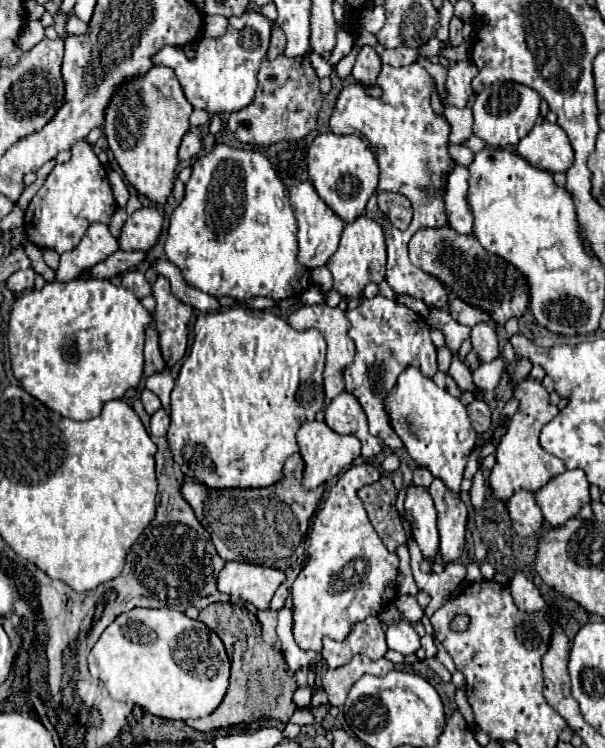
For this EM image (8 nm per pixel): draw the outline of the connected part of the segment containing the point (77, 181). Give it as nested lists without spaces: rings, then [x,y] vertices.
[[[78,142],[72,148],[72,158],[66,164],[56,164],[54,170],[48,174],[46,182],[32,198],[26,208],[24,230],[30,242],[40,248],[52,248],[58,254],[68,252],[78,244],[84,236],[86,228],[92,222],[108,224],[110,216],[116,210],[116,202],[110,190],[110,182],[106,176],[104,166],[100,164],[98,156],[94,154],[88,142]]]

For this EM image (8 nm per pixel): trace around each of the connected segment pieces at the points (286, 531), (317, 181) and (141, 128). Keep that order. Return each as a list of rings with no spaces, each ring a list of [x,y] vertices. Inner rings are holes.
[[[294,454],[284,464],[284,478],[262,490],[210,490],[190,478],[184,478],[182,496],[194,508],[194,514],[210,532],[216,552],[224,560],[238,560],[286,570],[302,554],[302,542],[310,526],[310,518],[322,498],[324,486],[306,490],[302,486],[304,460]]]
[[[320,134],[314,138],[308,150],[308,174],[318,192],[318,196],[338,212],[344,222],[354,222],[358,216],[364,214],[368,198],[374,194],[378,186],[378,162],[372,154],[370,146],[360,136],[338,136],[338,134]],[[350,182],[352,182],[352,196],[350,196]]]
[[[154,66],[146,76],[124,82],[106,108],[104,132],[116,162],[138,194],[156,204],[166,204],[172,192],[178,166],[178,146],[190,128],[190,112],[192,106],[186,100],[174,70],[166,66]]]

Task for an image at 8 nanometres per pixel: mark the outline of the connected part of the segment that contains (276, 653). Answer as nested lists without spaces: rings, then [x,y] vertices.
[[[218,602],[200,610],[200,620],[210,630],[214,630],[224,642],[231,663],[229,687],[222,704],[210,716],[198,720],[190,718],[186,724],[194,730],[208,732],[214,728],[226,728],[240,722],[254,722],[260,718],[274,718],[280,722],[288,722],[288,718],[296,710],[292,702],[292,694],[298,688],[294,672],[288,668],[284,654],[280,650],[274,650],[270,644],[262,640],[258,618],[245,607],[240,608],[231,602]]]

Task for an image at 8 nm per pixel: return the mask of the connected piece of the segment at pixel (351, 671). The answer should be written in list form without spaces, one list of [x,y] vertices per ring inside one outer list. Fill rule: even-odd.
[[[354,656],[346,666],[340,668],[328,668],[322,674],[322,688],[328,694],[328,702],[332,706],[342,706],[348,690],[354,686],[354,682],[364,676],[364,674],[376,674],[376,676],[384,676],[388,670],[394,670],[394,664],[388,662],[386,658],[372,662],[366,656]]]

